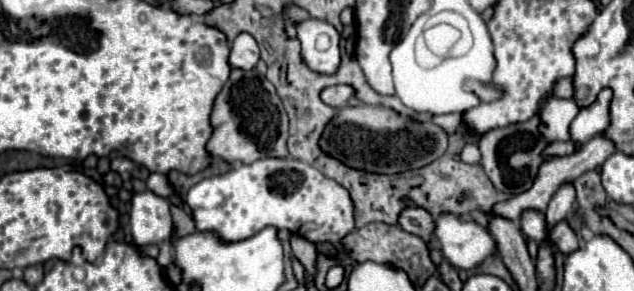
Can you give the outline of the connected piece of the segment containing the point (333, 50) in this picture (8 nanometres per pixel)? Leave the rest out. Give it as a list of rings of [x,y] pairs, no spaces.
[[[307,19],[299,25],[303,61],[317,73],[335,73],[339,67],[339,35],[325,23]]]

